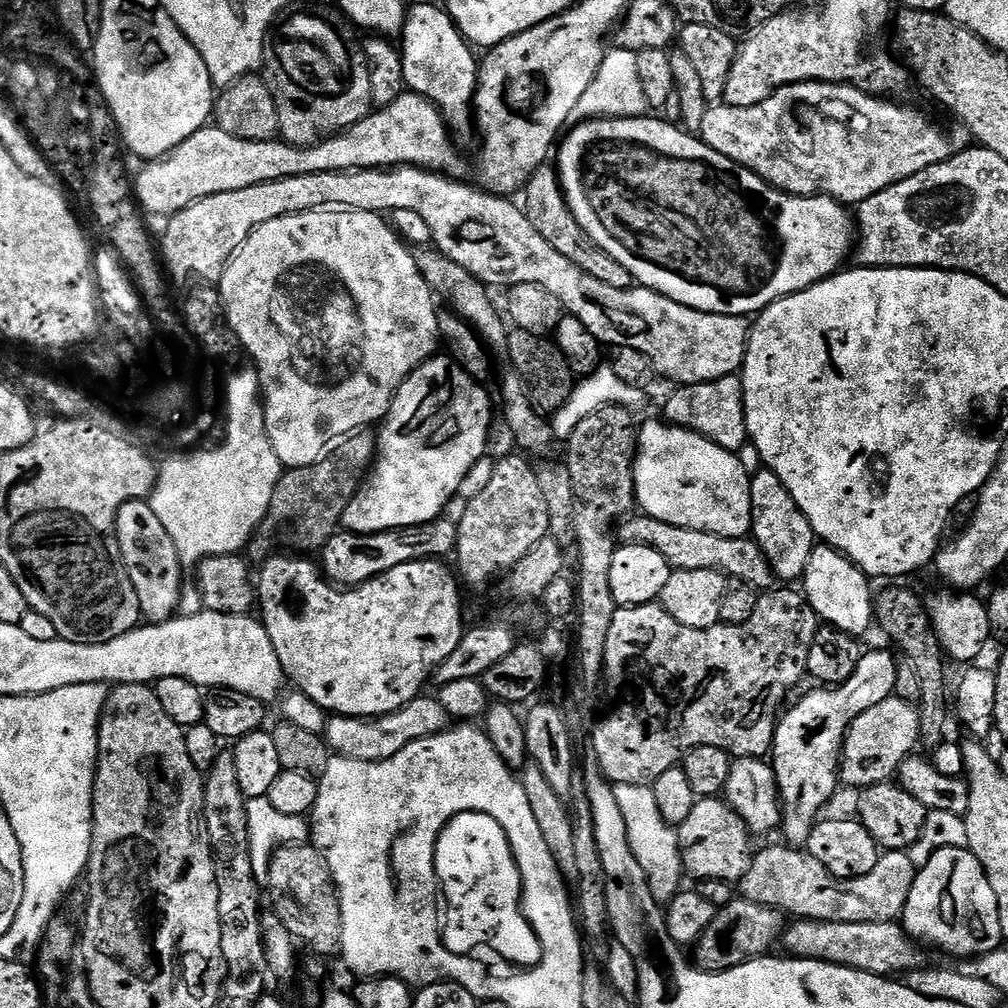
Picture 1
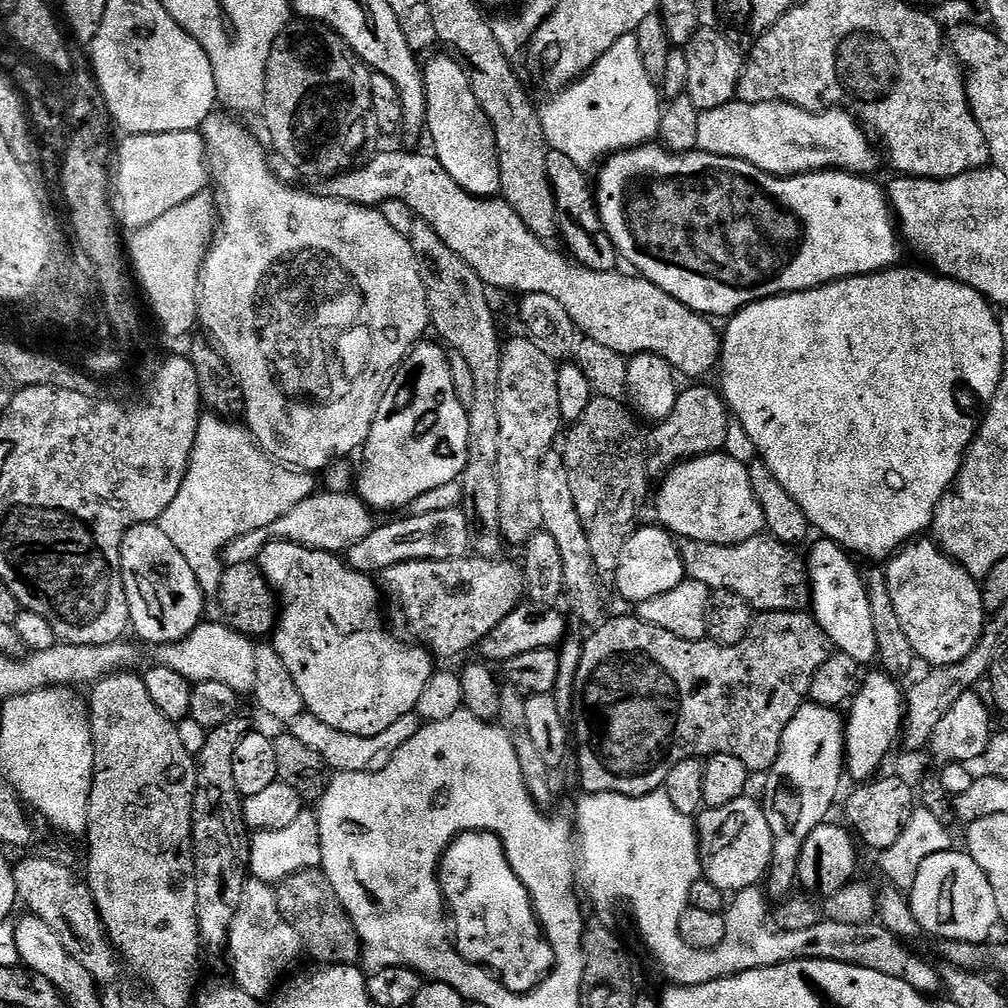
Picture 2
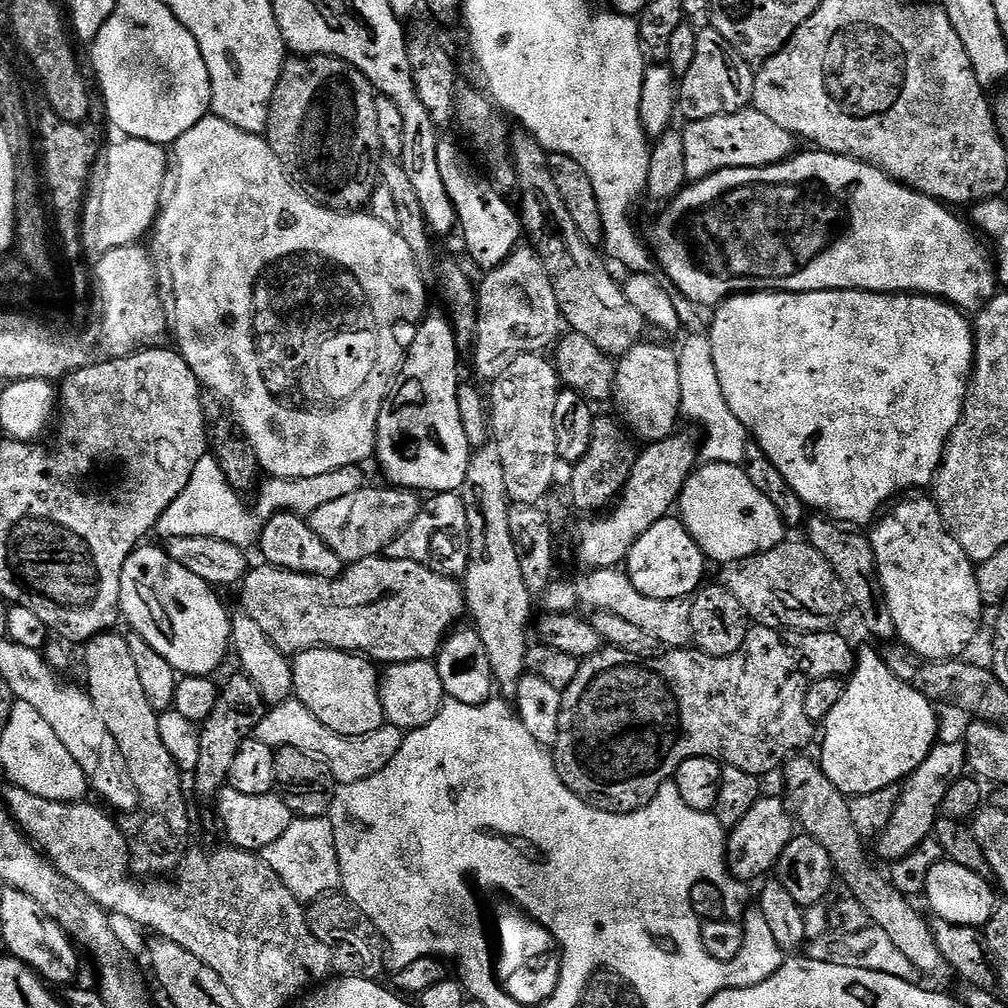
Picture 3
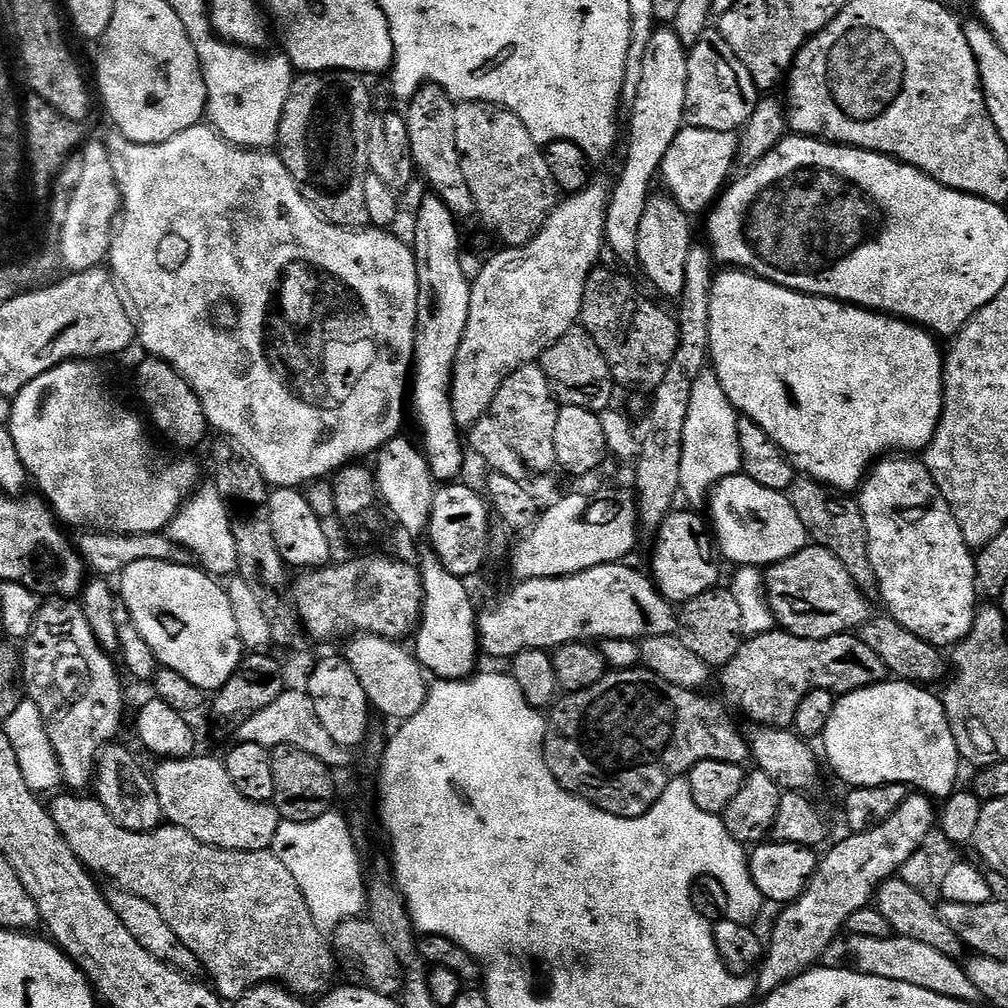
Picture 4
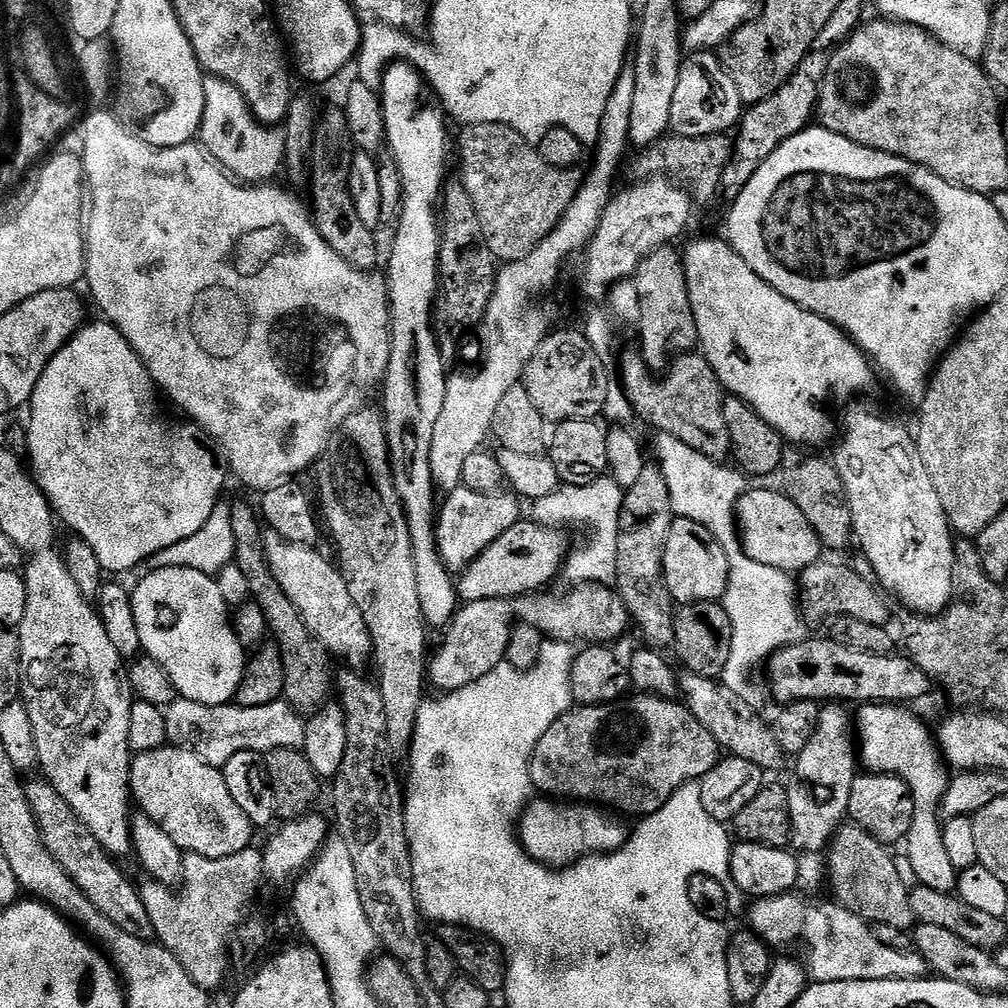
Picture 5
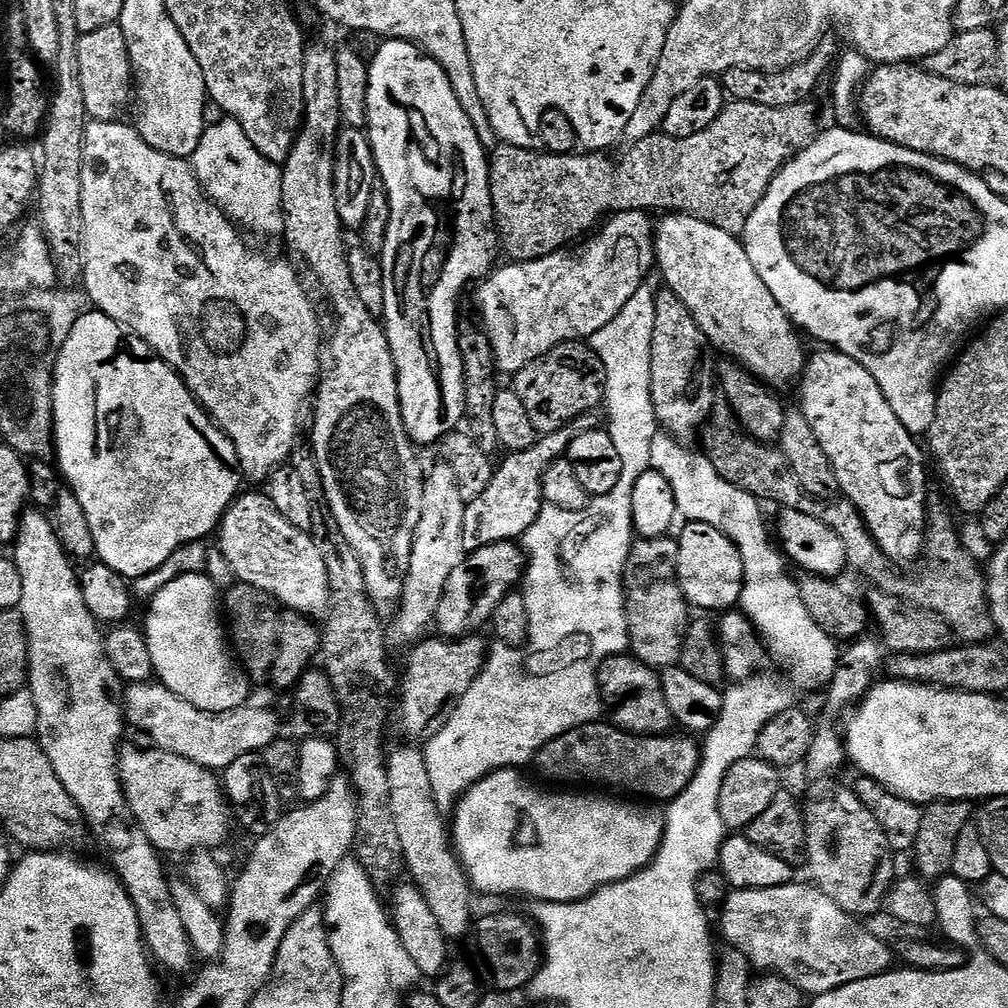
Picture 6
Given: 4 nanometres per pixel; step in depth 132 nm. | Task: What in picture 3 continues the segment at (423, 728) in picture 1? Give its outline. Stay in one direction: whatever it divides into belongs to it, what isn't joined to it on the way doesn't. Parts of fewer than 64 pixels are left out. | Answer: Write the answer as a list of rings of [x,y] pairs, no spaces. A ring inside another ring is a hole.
[[[295,698],[281,704],[271,705],[268,713],[262,718],[262,722],[258,722],[254,733],[255,739],[266,742],[266,746],[274,750],[293,748],[311,752],[313,756],[327,764],[337,785],[362,782],[362,778],[370,778],[378,774],[378,770],[390,766],[390,758],[398,754],[405,735],[405,729],[385,722],[381,728],[370,734],[343,736],[330,730],[330,726],[322,726],[322,722],[318,722],[318,718],[314,718],[310,710],[306,710],[303,702]]]

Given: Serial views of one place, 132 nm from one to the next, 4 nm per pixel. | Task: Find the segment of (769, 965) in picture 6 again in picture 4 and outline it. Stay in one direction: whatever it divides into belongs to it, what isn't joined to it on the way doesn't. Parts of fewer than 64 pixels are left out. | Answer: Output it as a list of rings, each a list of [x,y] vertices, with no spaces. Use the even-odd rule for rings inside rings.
[[[895,934],[886,938],[852,936],[849,941],[848,948],[852,951],[853,960],[851,963],[858,972],[894,982],[910,982],[910,986],[918,986],[939,996],[961,1000],[970,1006],[975,1005],[975,1000],[981,999],[978,986],[970,982],[965,965],[959,964],[959,959],[942,954],[942,950],[934,950],[934,946],[926,946],[926,942],[914,942],[914,938]]]

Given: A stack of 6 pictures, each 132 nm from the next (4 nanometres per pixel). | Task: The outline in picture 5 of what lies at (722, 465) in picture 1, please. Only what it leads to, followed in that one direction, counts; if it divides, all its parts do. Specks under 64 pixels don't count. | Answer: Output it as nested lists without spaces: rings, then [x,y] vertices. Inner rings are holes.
[[[763,486],[748,490],[737,502],[736,523],[745,554],[754,558],[754,562],[762,562],[762,566],[799,574],[821,559],[822,545],[818,534],[810,522],[806,522],[806,514],[802,514],[796,503],[781,492],[772,492]]]

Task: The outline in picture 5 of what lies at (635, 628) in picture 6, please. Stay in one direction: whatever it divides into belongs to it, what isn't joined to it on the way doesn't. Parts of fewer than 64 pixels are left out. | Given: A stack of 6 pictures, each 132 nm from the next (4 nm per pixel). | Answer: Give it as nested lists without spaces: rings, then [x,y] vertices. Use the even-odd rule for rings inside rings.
[[[646,466],[638,482],[624,493],[618,534],[618,566],[614,587],[620,593],[634,628],[644,635],[643,643],[657,650],[668,650],[676,642],[678,605],[664,581],[666,538],[674,519],[670,487],[661,469]]]

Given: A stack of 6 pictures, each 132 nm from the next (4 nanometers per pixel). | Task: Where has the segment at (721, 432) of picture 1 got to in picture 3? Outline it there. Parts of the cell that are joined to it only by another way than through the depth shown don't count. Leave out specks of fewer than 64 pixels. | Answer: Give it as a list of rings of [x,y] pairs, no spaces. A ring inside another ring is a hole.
[[[676,430],[666,437],[664,440],[654,441],[647,445],[648,449],[641,451],[634,462],[634,470],[630,474],[630,478],[626,482],[623,493],[619,500],[616,501],[614,507],[607,514],[600,514],[597,520],[588,520],[592,518],[584,518],[584,521],[576,528],[576,552],[580,555],[580,560],[588,570],[597,568],[616,568],[623,565],[628,559],[630,550],[634,546],[634,542],[638,542],[638,538],[642,538],[642,534],[646,534],[646,530],[650,530],[650,526],[654,526],[654,522],[665,519],[669,515],[668,512],[677,507],[680,499],[680,491],[686,486],[689,476],[696,471],[698,461],[701,459],[701,445],[688,432]]]

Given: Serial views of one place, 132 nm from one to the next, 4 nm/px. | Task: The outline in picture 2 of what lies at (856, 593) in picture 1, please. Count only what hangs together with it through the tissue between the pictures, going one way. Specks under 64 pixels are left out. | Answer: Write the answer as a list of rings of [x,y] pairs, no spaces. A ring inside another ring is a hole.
[[[827,538],[817,541],[806,554],[809,584],[812,588],[812,615],[831,638],[837,651],[850,655],[850,658],[861,664],[873,663],[877,659],[877,634],[861,569],[856,568],[852,562],[853,557],[839,544]]]

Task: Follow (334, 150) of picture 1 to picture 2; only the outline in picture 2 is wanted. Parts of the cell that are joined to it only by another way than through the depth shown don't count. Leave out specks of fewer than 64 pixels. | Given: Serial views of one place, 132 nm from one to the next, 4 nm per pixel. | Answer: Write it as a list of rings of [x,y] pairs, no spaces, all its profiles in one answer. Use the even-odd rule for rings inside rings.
[[[199,131],[132,134],[124,139],[128,140],[118,144],[118,155],[114,160],[111,197],[112,213],[125,229],[150,226],[150,222],[174,210],[174,206],[182,206],[182,202],[209,187],[210,153]]]

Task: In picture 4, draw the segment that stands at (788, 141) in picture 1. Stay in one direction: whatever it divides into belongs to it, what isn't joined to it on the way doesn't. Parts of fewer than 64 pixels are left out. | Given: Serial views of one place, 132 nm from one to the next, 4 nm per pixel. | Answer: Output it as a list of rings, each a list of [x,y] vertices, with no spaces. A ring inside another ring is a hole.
[[[685,126],[681,128],[678,138],[674,138],[670,150],[666,150],[659,179],[662,184],[664,180],[665,186],[668,187],[667,195],[676,201],[683,212],[704,214],[709,211],[710,205],[729,183],[733,175],[732,163],[738,160],[739,156],[740,136],[737,133]]]

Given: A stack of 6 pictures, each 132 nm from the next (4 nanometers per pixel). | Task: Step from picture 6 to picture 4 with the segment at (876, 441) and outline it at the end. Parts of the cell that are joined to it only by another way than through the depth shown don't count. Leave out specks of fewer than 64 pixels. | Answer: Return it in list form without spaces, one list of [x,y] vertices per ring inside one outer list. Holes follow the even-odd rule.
[[[881,459],[860,485],[858,503],[866,522],[870,562],[874,566],[878,596],[884,599],[888,607],[885,608],[887,615],[906,626],[910,634],[918,634],[918,638],[933,644],[935,648],[948,650],[963,642],[974,626],[978,611],[976,557],[923,459]]]

